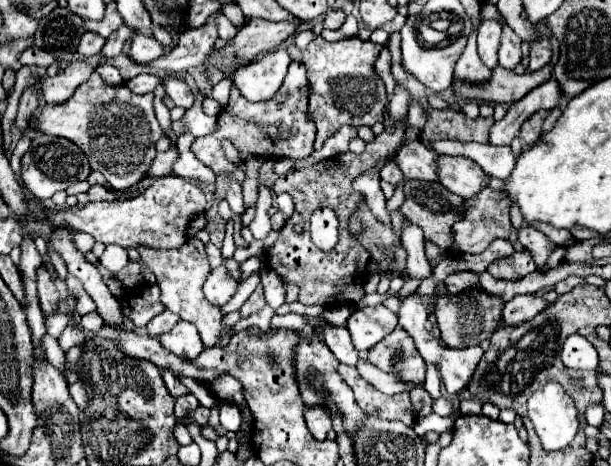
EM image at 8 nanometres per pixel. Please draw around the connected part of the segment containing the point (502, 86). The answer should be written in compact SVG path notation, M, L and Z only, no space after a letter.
M546 64L544 68L536 72L524 72L524 74L514 74L512 70L504 70L496 66L492 70L492 78L488 84L482 86L472 86L464 82L454 82L454 90L458 92L460 98L478 98L478 100L520 100L526 96L532 88L544 84L546 80L552 78L552 64Z

